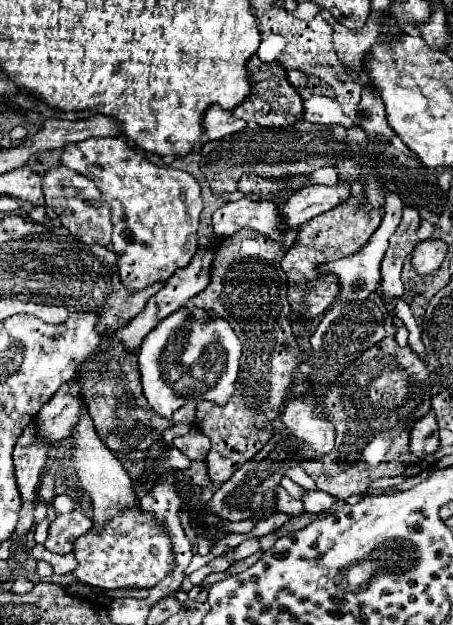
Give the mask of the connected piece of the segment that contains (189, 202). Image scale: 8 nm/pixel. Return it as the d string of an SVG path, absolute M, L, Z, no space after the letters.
M91 137L81 143L69 143L65 145L61 165L89 177L101 191L103 199L109 203L113 213L111 243L113 243L113 251L119 257L117 271L121 283L129 291L135 293L135 291L143 291L153 283L165 283L179 267L189 265L191 257L197 251L197 225L199 225L199 213L203 209L199 183L189 173L169 167L159 169L157 165L149 163L143 157L143 151L135 153L135 149L129 147L127 141L121 141L117 137L101 137L101 139Z

